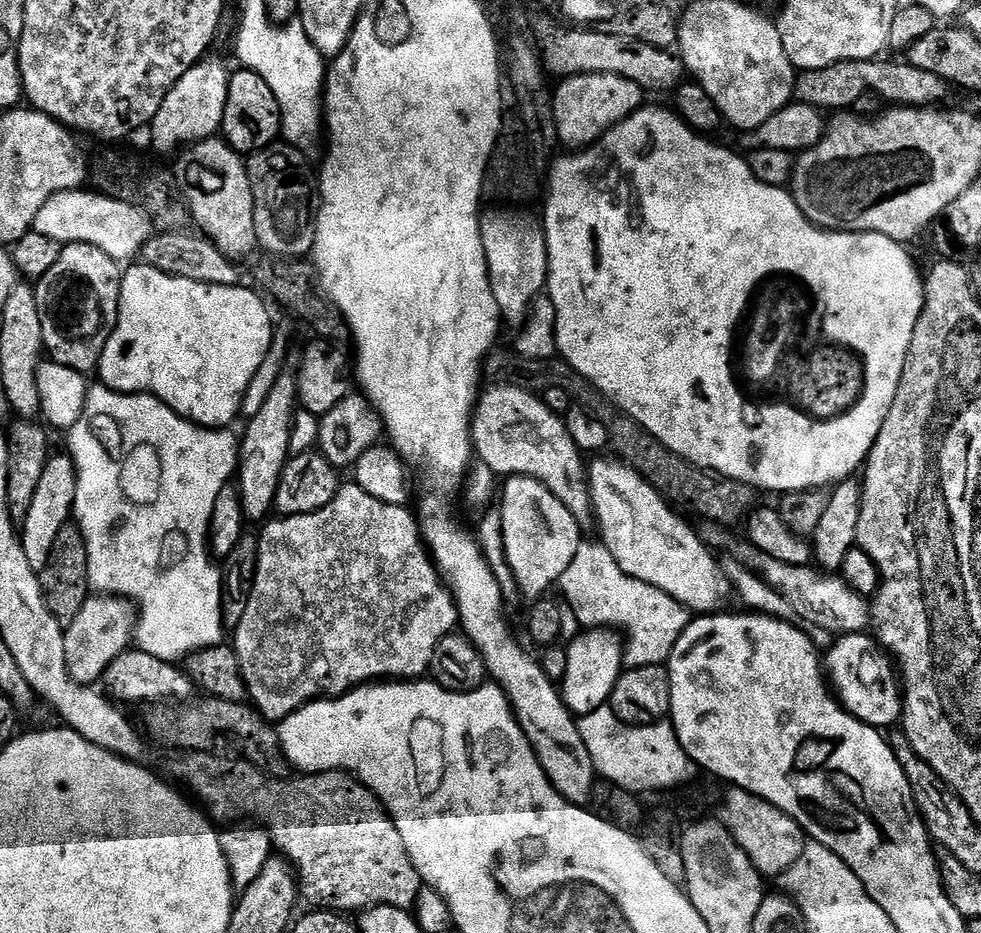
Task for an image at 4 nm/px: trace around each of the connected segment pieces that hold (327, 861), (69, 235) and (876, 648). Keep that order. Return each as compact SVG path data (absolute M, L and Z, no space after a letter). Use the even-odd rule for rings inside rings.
M185 752L179 758L177 774L200 795L199 803L213 821L255 822L267 828L273 849L292 863L299 895L303 899L305 896L313 909L353 914L378 906L408 910L415 905L422 881L414 862L410 862L410 854L406 854L402 834L398 834L379 798L355 776L346 772L318 772L300 774L297 780L292 780L263 772L249 760L217 756L215 752Z
M89 190L59 192L54 194L38 210L34 230L54 238L61 246L66 244L90 244L106 250L110 258L117 262L132 262L143 253L144 243L154 235L154 221L139 203L129 202L124 198L99 196ZM116 199L116 200L115 200ZM136 256L136 257L135 257ZM128 260L128 261L124 261Z
M849 632L837 640L840 641L829 650L828 656L826 652L822 663L831 691L845 712L877 730L899 725L904 714L904 698L896 661L879 640L864 632Z

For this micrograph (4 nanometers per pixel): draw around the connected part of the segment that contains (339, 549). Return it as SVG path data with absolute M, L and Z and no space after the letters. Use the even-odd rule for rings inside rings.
M355 482L345 483L338 490L338 494L334 498L334 502L330 502L322 510L311 512L310 514L302 514L301 516L285 516L283 518L272 518L263 525L264 532L259 533L260 549L258 550L258 574L254 578L254 590L250 594L250 606L246 606L246 614L242 618L242 622L234 630L234 647L238 654L238 662L242 666L242 678L248 687L248 700L254 705L257 712L269 722L279 722L285 720L290 714L294 714L304 704L309 704L312 700L321 698L331 698L333 696L343 696L344 693L352 691L354 688L361 687L373 682L395 682L397 680L419 680L431 669L432 659L434 658L434 650L438 646L438 642L442 642L442 638L446 638L450 633L457 631L458 617L456 615L456 602L452 599L451 592L448 591L447 584L440 579L440 573L436 571L436 565L432 563L432 557L429 553L428 546L424 542L424 537L420 530L420 521L414 515L411 507L402 504L387 504L378 498L374 498L370 494L366 494L366 490L362 490L359 484Z

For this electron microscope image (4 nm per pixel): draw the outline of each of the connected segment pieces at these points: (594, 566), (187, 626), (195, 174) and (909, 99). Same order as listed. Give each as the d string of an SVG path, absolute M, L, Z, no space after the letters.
M581 539L574 562L566 566L558 585L563 603L574 610L584 630L619 630L626 637L624 662L629 668L667 665L678 638L690 622L689 609L670 594L626 574L618 566L614 554L599 539Z
M103 386L89 387L86 410L82 414L79 424L71 429L70 436L73 436L73 440L70 452L73 462L76 463L74 520L79 524L82 534L86 538L88 583L93 593L122 596L138 605L134 644L139 651L154 654L154 658L180 662L191 656L192 653L200 652L204 648L212 648L225 639L226 629L220 605L222 572L208 546L208 523L210 522L210 514L214 510L214 498L218 498L218 494L222 494L222 490L238 472L240 445L237 437L235 439L230 433L231 431L228 430L201 428L200 425L193 424L190 420L182 419L175 410L166 407L158 396L125 394Z
M213 138L185 147L176 158L176 184L192 211L195 227L200 227L197 229L233 262L241 262L252 251L257 251L254 194L248 177L248 165L241 153L235 152L223 139Z
M884 59L843 60L822 70L800 72L796 82L795 95L803 103L812 104L821 110L827 110L827 108L836 108L832 110L851 109L865 89L876 91L884 102L909 108L936 106L941 103L939 100L947 98L950 88L942 78L938 78L934 74L926 74L926 70L918 70L918 66L907 62L895 64L892 60Z

